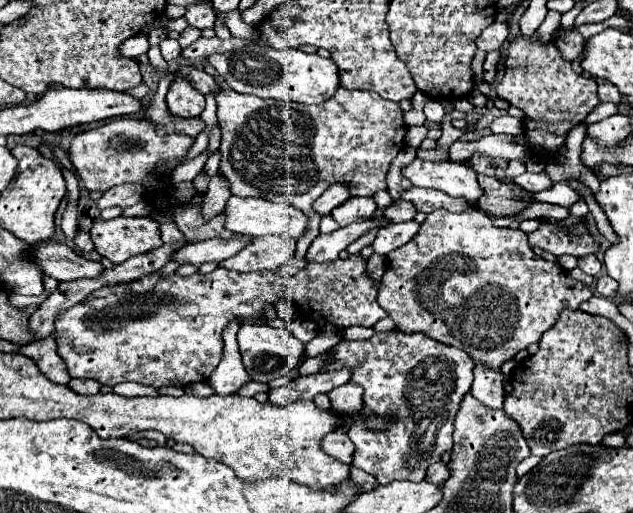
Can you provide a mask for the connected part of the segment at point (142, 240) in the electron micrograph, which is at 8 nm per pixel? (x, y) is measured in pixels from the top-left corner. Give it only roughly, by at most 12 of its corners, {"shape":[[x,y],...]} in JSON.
{"shape":[[149,217],[95,221],[95,251],[113,263],[163,245]]}

